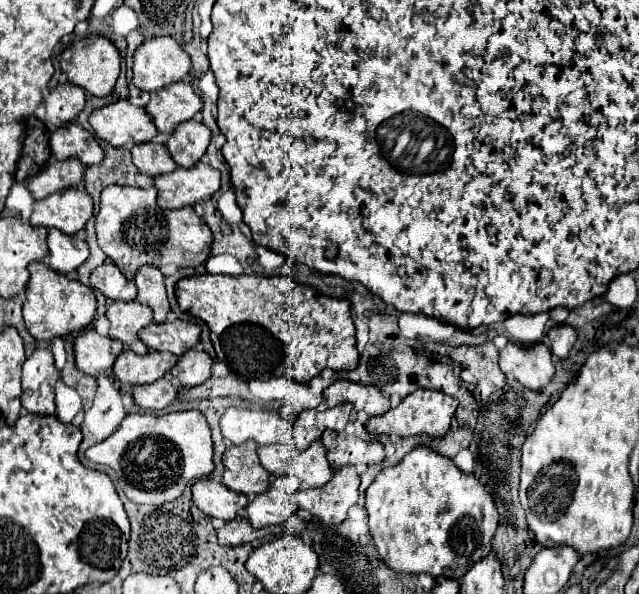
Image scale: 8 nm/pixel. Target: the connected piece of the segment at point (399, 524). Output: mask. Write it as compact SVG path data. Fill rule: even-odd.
M417 446L413 448L397 466L393 468L385 468L375 480L373 484L367 488L365 492L365 510L369 514L369 530L371 530L371 536L375 540L375 546L377 546L377 552L381 556L381 560L395 572L399 574L429 574L433 578L439 578L439 576L451 576L453 572L457 572L457 578L461 578L465 574L465 570L469 570L469 566L473 566L473 562L479 562L481 558L485 558L491 550L491 540L495 536L495 530L497 530L497 524L499 524L499 514L497 514L497 508L495 508L495 500L491 496L491 492L473 476L473 474L465 474L461 472L451 458L435 452L433 448L429 446Z

